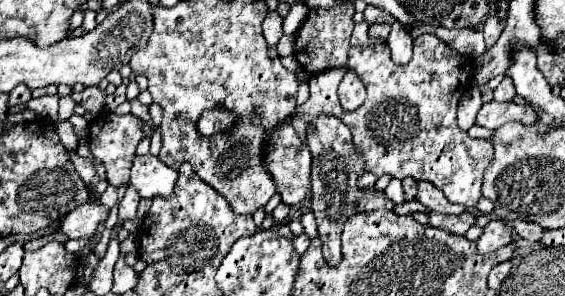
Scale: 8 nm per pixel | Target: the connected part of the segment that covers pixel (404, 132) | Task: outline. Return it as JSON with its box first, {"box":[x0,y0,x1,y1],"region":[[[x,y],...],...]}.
{"box":[298,33,492,209],"region":[[[424,33],[414,39],[414,55],[410,63],[398,65],[390,57],[390,49],[386,43],[376,43],[370,47],[352,47],[350,51],[350,67],[366,85],[368,97],[356,111],[344,111],[338,103],[338,83],[344,77],[346,69],[328,69],[326,73],[318,73],[310,77],[310,99],[298,107],[298,113],[308,121],[314,121],[320,113],[328,113],[340,117],[352,131],[356,149],[366,159],[366,171],[374,173],[376,177],[388,173],[396,179],[412,177],[416,181],[430,181],[434,183],[450,203],[460,203],[466,209],[472,209],[478,199],[482,197],[480,187],[486,169],[492,163],[492,143],[488,139],[470,139],[466,131],[462,131],[456,123],[456,109],[458,101],[464,91],[472,85],[472,63],[456,49],[440,41],[432,33]]]}

